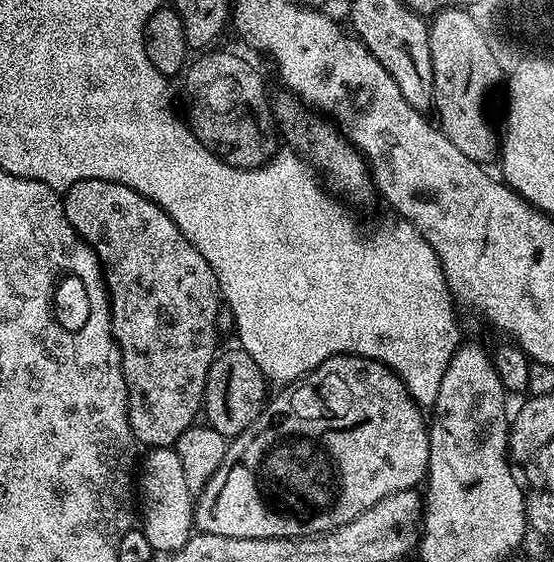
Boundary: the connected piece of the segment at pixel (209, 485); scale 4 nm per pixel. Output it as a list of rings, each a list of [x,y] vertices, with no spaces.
[[[338,354],[280,390],[283,391],[264,405],[261,416],[245,432],[230,439],[225,460],[198,491],[196,531],[242,538],[324,534],[361,516],[377,500],[424,481],[429,460],[428,419],[406,384],[383,362],[356,354]]]

